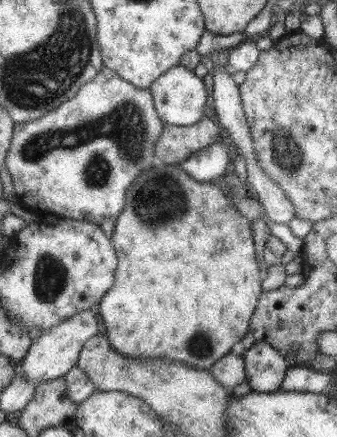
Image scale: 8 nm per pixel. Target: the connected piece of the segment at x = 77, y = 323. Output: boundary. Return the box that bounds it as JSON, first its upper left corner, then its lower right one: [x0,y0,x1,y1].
[18,310,99,385]

